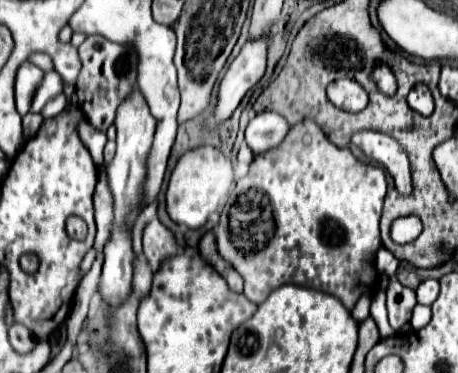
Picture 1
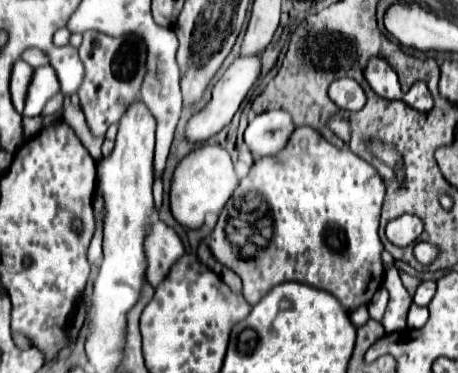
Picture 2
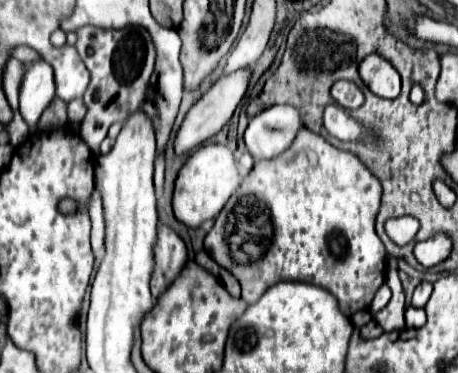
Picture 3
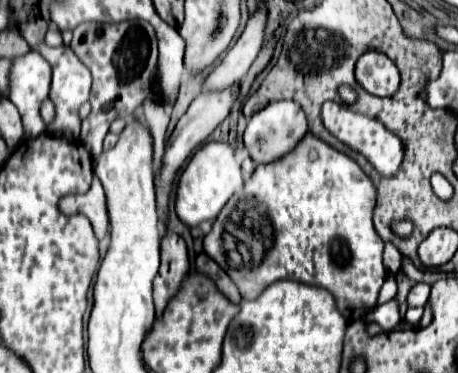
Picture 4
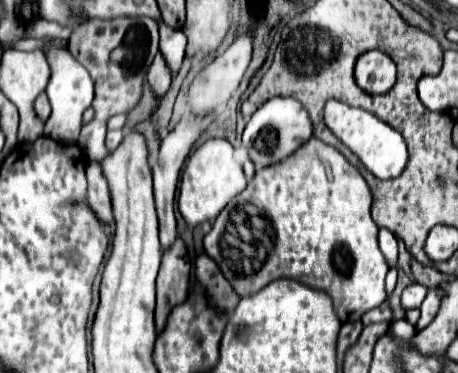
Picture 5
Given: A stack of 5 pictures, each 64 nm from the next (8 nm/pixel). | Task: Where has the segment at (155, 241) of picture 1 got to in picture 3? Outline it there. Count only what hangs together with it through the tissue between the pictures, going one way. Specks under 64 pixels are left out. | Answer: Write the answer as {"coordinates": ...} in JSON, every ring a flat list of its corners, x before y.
{"coordinates":[[162,224,156,236,156,268,150,280,150,290,154,298,158,298,174,282,184,264,186,244,172,228]]}

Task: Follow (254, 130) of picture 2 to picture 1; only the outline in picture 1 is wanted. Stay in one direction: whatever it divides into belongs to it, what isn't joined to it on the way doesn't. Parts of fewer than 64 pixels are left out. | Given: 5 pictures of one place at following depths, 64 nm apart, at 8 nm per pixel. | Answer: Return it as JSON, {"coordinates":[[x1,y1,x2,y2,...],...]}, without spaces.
{"coordinates":[[262,112,254,116,246,128,246,142,254,154,278,146,288,134,288,122,276,112]]}

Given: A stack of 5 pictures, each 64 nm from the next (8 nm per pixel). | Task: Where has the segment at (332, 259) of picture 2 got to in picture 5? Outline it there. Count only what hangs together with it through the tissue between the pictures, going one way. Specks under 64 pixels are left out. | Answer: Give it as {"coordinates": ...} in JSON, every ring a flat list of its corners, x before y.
{"coordinates":[[312,138,288,160,256,170,246,190,228,202,212,230,204,236,204,250,240,296,252,296,276,278,296,278,310,288,328,292,342,322,348,322,352,316,360,320,364,312,386,300,384,278,388,264,378,248,378,226,370,218,370,206,372,192,358,168,332,146]]}

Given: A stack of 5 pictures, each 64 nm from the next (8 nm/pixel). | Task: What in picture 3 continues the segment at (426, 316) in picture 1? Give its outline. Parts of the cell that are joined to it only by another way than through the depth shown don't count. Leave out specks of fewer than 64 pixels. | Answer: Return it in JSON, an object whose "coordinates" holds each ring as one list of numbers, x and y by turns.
{"coordinates":[[410,306,410,308,406,310,406,326,408,326,408,328,420,328,420,326,424,326,424,322,426,322,426,312,424,312,424,308,414,308,414,306]]}

